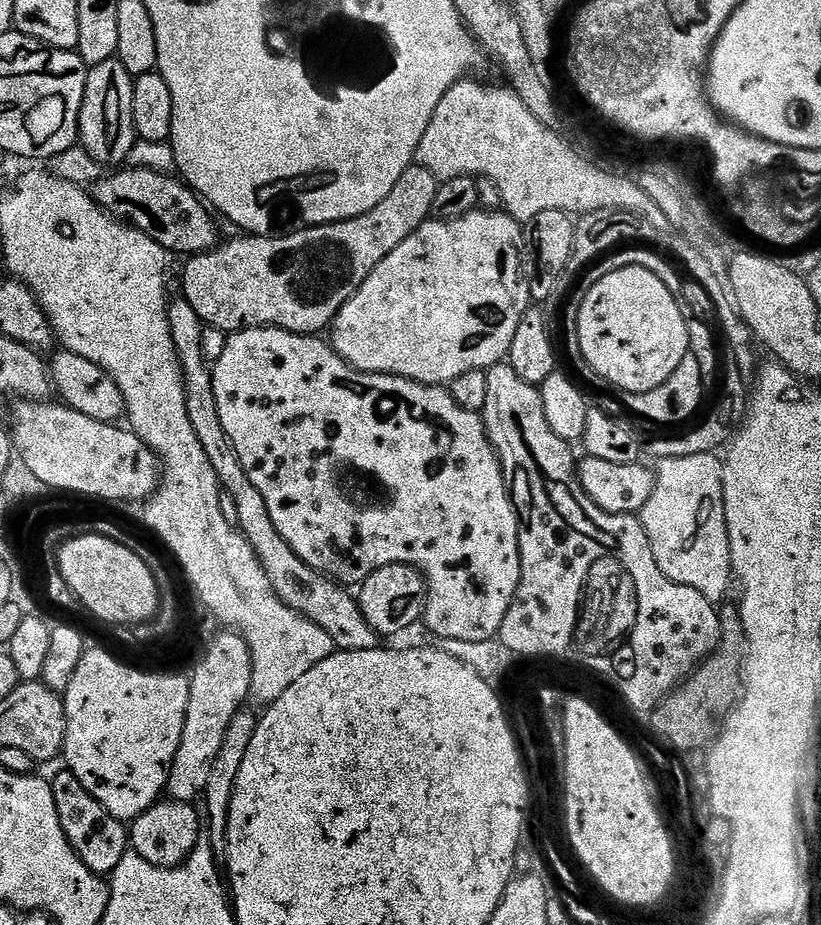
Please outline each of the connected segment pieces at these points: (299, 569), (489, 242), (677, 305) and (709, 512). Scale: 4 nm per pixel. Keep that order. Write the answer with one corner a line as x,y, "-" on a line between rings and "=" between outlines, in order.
183,298
173,299
168,305
168,321
170,322
170,338
174,338
174,350
182,366
184,389
186,390
186,414
190,414
190,426
194,426
194,434
198,442
202,442
202,450
206,450
206,458
210,458
210,466
214,466
214,474
218,478
221,489
234,498
234,506
238,510
238,527
240,533
250,542
258,562
262,562
262,570
266,570
266,578
270,578
270,586
278,594
278,598
290,610
310,618
336,644
342,652
357,652
381,647
381,637
368,625
362,614
357,597
352,596
347,587
333,582
329,577
315,572
278,534
274,522
270,522
270,510
266,510
266,502
262,494
258,494
258,486
250,482
250,474
238,462
238,454
232,449
230,438
226,438
226,430
222,427
222,417
218,414
218,402
214,402
214,382
209,361
204,361
204,319
=
477,210
466,214
462,218
453,220
438,220
429,218
425,224
418,226
402,246
390,250
386,258
373,272
368,275
366,282
342,306
330,325
330,343
332,348
346,361
350,367
360,372
373,372
387,376
401,376
419,384
435,384
448,386
454,378
462,378
462,374
470,374
470,370
487,370
501,363
507,357
510,346
514,342
514,334
518,334
518,322
527,314
533,303
532,295
528,289
529,277
526,275
526,260
522,255
524,244
524,230
521,221
509,216
507,212
485,212
=
626,266
606,274
586,294
578,314
578,343
589,366
613,389
625,392
649,392
689,356
689,317
678,299
650,270
=
707,452
686,458
661,460
655,473
654,494
650,494
650,502
646,502
638,519
646,530
646,538
650,538
650,550
654,550
654,562
658,562
658,570
662,570
670,582
698,590
706,602
723,605
729,599
728,587
731,584
733,587
734,573
724,513
724,466
721,457

